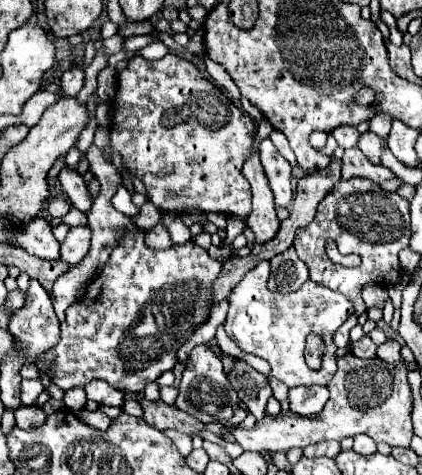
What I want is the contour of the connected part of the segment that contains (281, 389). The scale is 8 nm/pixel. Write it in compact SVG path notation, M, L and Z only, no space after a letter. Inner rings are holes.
M273 377L269 378L269 385L272 388L272 395L275 399L279 399L279 401L285 401L287 399L287 391L289 391L289 387L285 385L285 383L279 383L279 379L274 379Z

